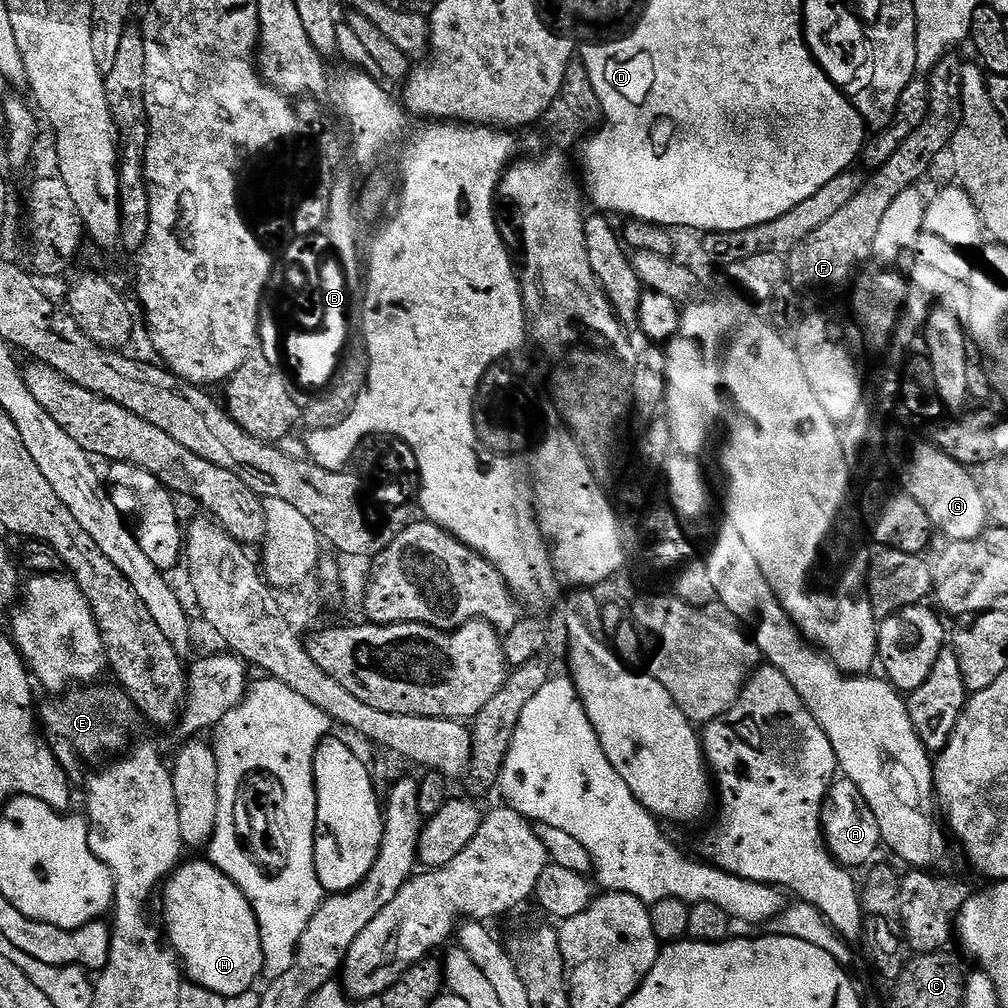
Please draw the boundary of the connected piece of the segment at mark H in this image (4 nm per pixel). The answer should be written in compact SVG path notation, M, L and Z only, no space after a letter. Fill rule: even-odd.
M207 859L192 860L181 863L176 871L164 881L162 885L162 896L164 892L164 924L166 929L166 940L173 952L176 953L179 963L182 965L183 971L186 973L187 979L191 983L202 986L206 990L214 990L214 994L225 998L233 998L232 996L240 996L243 992L248 992L256 984L256 979L260 980L263 973L263 948L262 938L259 934L259 924L256 921L255 912L252 909L252 903L246 898L246 894L242 894L242 890L238 890L238 886L226 874L222 874L222 870L218 870Z

